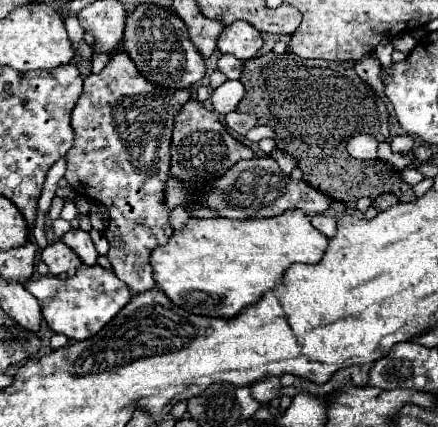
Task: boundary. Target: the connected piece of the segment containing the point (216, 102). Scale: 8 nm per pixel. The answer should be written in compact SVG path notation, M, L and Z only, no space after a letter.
M226 81L224 85L220 85L218 89L212 91L212 107L226 115L226 113L232 113L236 109L236 105L240 103L242 99L242 83L240 81Z

